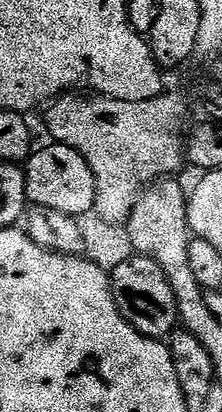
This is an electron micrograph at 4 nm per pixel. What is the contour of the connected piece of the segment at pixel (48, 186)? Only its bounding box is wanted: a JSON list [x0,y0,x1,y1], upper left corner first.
[23,142,96,217]

